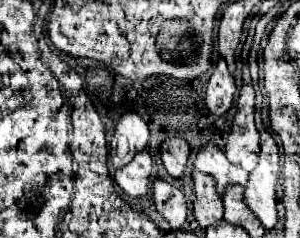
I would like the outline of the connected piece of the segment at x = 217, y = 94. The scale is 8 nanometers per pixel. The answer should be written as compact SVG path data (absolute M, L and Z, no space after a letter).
M216 57L214 71L208 81L206 99L204 99L208 111L214 115L224 115L232 105L234 91L236 91L236 83L234 83L234 77L228 73L226 61L222 57Z

